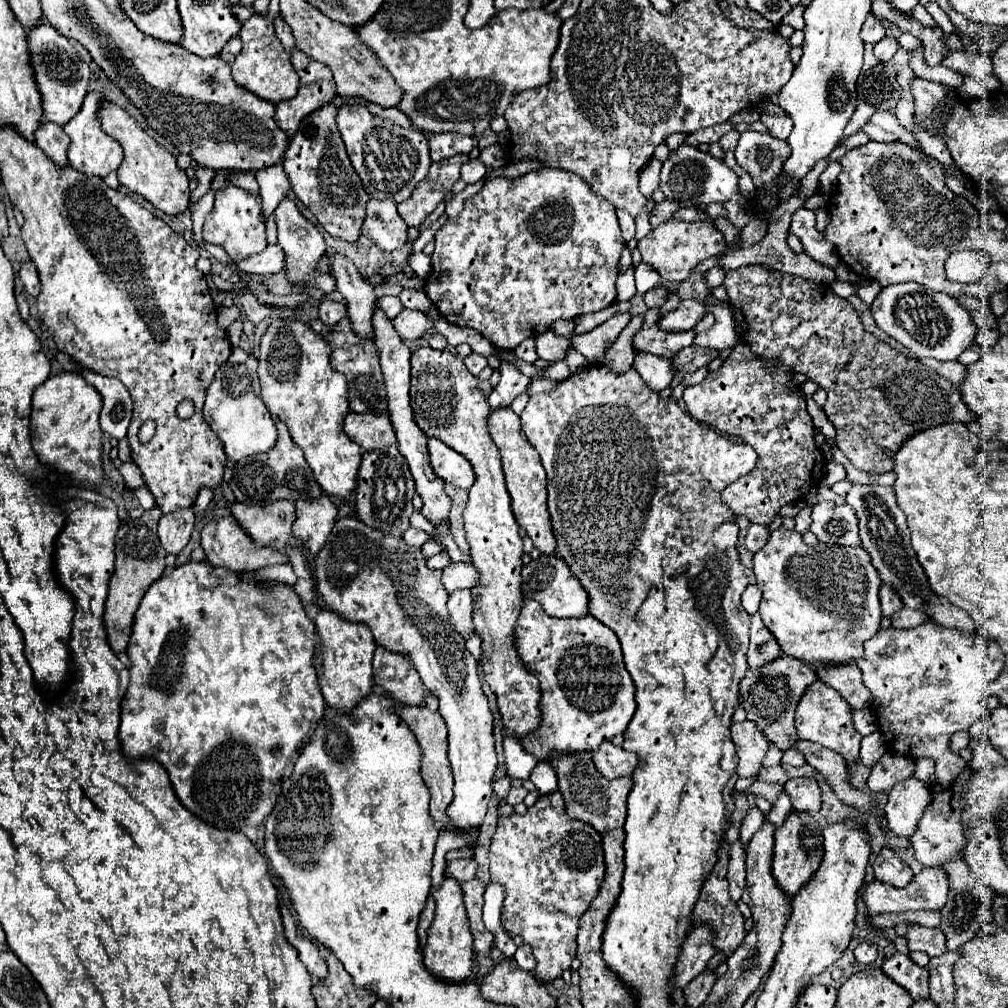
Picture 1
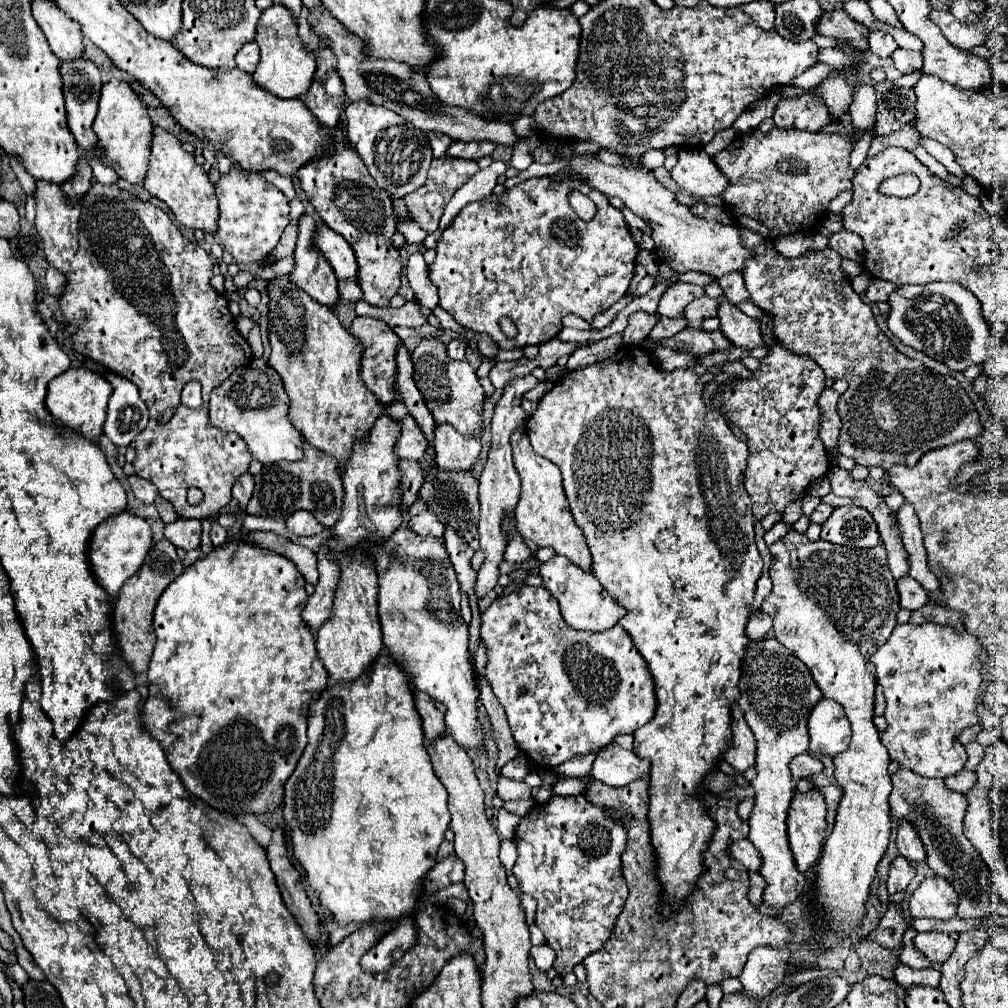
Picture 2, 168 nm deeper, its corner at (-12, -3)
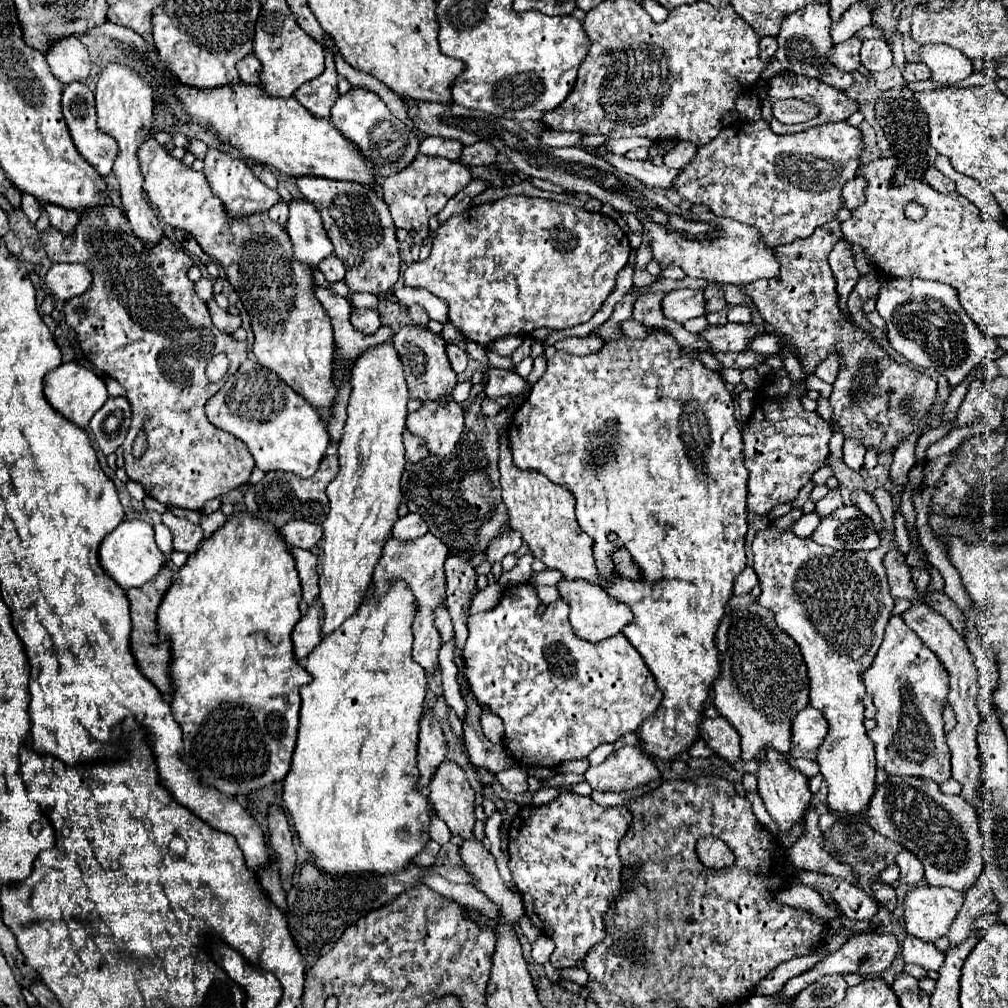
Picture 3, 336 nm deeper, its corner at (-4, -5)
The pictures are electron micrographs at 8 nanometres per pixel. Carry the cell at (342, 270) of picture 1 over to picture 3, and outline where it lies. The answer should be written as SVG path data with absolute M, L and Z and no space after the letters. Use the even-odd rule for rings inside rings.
M293 198L289 204L287 234L293 242L295 260L317 266L325 256L333 252L327 232L321 226L321 216L307 200Z

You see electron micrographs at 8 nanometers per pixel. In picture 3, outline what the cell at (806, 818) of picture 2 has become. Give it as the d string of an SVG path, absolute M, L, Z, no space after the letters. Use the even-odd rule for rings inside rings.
M765 748L757 754L759 760L759 770L757 770L757 790L765 802L767 812L771 814L771 818L777 822L781 832L791 830L793 824L803 822L805 810L809 808L813 794L809 790L809 778L805 774L801 774L799 770L791 768L787 762L787 754L775 750L775 748Z

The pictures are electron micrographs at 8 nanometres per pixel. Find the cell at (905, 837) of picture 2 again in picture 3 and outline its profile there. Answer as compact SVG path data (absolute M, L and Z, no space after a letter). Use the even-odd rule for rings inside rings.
M909 850L899 852L895 862L901 868L901 876L899 876L901 882L905 882L905 884L917 884L917 882L923 880L923 864Z

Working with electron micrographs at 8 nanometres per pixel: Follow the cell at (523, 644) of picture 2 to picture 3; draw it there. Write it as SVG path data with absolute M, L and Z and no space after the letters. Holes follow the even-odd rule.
M529 582L507 586L493 610L467 618L469 638L463 646L463 662L475 698L503 720L505 746L513 758L519 764L557 768L565 760L585 760L599 744L613 744L623 734L637 730L657 710L661 692L641 654L623 634L599 644L583 642L569 624L565 600L551 602L543 616L537 614L539 606L541 600Z

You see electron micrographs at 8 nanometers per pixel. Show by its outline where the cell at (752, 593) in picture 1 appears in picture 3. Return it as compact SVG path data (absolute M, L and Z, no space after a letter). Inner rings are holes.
M747 566L747 570L743 570L743 572L735 578L733 592L735 592L735 594L747 594L747 592L751 592L751 588L753 588L755 584L759 584L757 574L753 572L751 566Z

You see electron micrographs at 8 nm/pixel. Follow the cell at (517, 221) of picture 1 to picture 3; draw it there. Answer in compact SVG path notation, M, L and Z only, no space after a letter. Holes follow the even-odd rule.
M505 196L499 198L495 202L489 204L481 204L481 206L471 206L467 210L463 210L461 214L449 218L437 232L437 238L433 240L433 252L427 260L423 262L415 262L405 270L405 286L417 286L417 288L425 288L431 294L435 294L437 298L445 300L449 304L449 322L453 322L461 334L477 344L491 344L501 336L507 334L529 334L531 330L537 328L551 328L551 330L559 330L559 328L571 328L577 324L587 322L599 308L601 304L607 300L607 296L615 290L615 276L617 272L627 264L631 246L627 240L627 234L615 224L613 218L605 216L605 214L595 214L595 212L587 212L583 208L573 208L561 202L553 202L553 200L541 200L541 198L527 198L527 196Z

